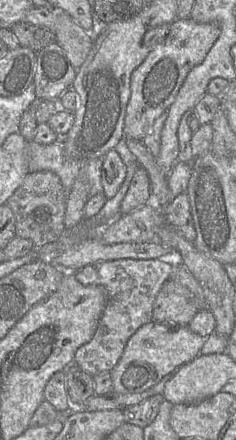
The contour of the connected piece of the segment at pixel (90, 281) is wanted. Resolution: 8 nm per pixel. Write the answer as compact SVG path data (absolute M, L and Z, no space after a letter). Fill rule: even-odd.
M118 259L87 265L78 270L75 278L84 286L104 287L107 299L92 339L77 349L74 363L91 376L111 372L119 362L129 338L152 321L156 297L173 269L174 261L168 259Z

